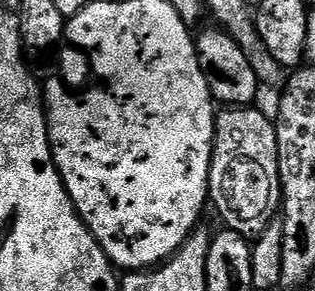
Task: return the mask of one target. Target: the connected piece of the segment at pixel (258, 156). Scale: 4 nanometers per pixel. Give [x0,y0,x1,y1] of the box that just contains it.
[208,106,282,237]

